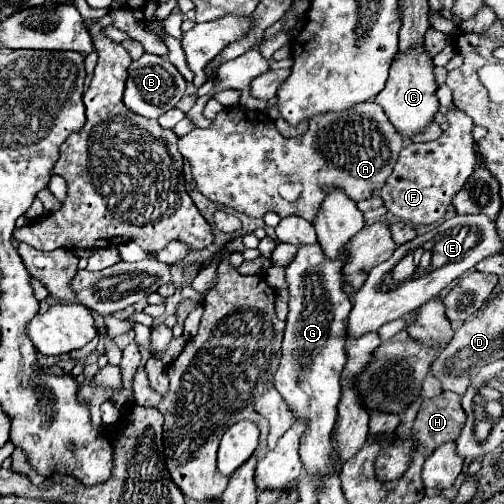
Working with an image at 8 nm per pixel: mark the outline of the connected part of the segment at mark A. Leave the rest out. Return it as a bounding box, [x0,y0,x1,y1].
[179,101,403,221]

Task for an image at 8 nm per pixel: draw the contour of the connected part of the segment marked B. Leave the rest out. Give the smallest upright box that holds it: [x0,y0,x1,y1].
[123,53,187,119]

